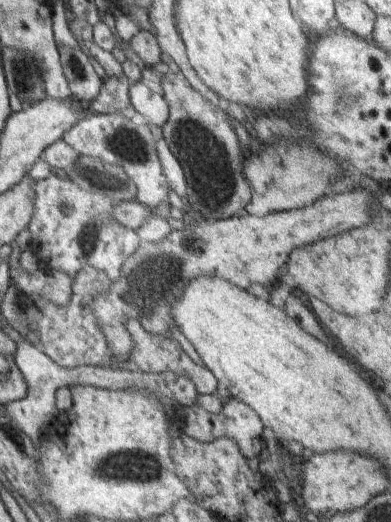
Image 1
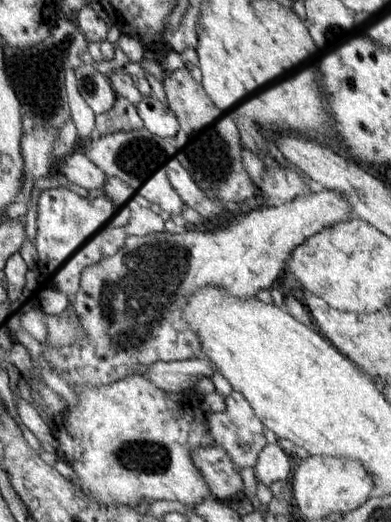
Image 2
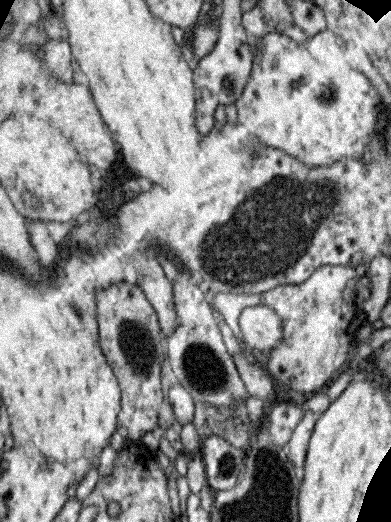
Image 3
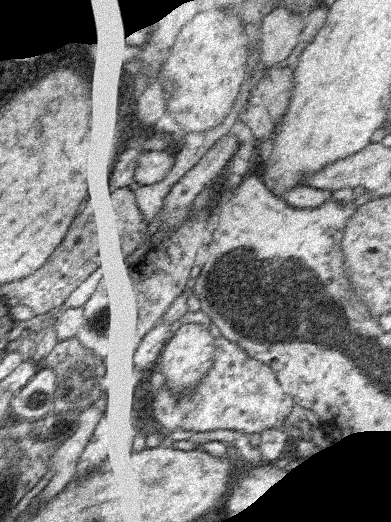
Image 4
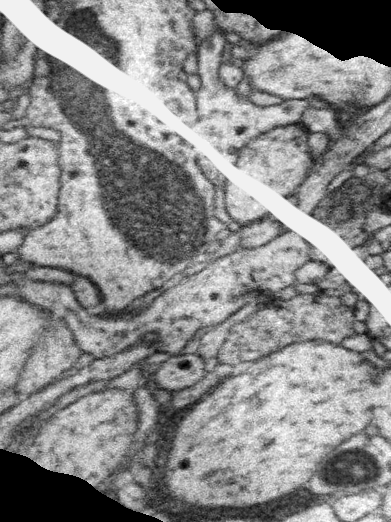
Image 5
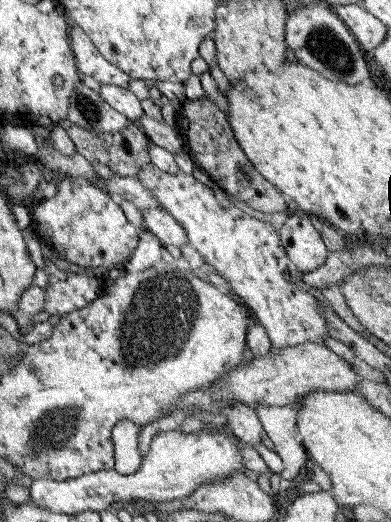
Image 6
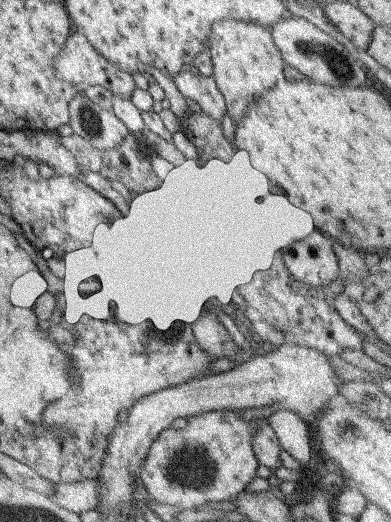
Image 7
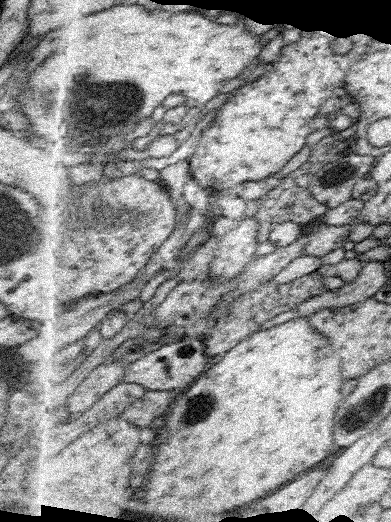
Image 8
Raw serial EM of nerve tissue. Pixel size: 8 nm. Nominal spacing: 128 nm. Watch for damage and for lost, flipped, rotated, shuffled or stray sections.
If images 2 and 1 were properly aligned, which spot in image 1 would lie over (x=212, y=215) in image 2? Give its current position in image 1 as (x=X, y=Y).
(x=217, y=220)

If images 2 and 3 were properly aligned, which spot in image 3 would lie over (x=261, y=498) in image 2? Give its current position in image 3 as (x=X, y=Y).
(x=232, y=17)

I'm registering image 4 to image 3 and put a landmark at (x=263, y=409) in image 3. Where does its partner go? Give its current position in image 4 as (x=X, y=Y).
(x=98, y=401)

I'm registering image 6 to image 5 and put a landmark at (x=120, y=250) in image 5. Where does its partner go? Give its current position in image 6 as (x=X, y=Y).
(x=205, y=333)

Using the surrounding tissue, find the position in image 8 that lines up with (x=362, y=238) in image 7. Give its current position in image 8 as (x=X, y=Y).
(x=189, y=422)

